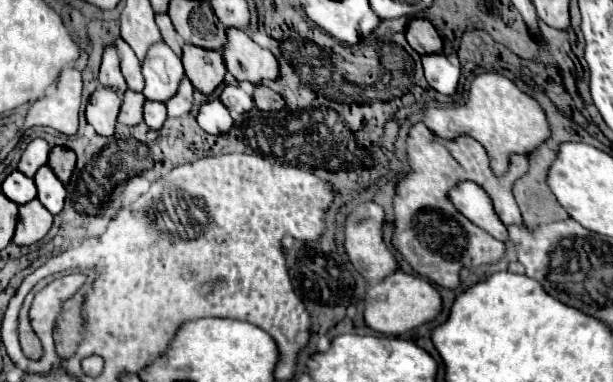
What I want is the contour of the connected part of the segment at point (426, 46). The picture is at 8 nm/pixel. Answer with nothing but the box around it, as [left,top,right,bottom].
[404,17,442,55]

